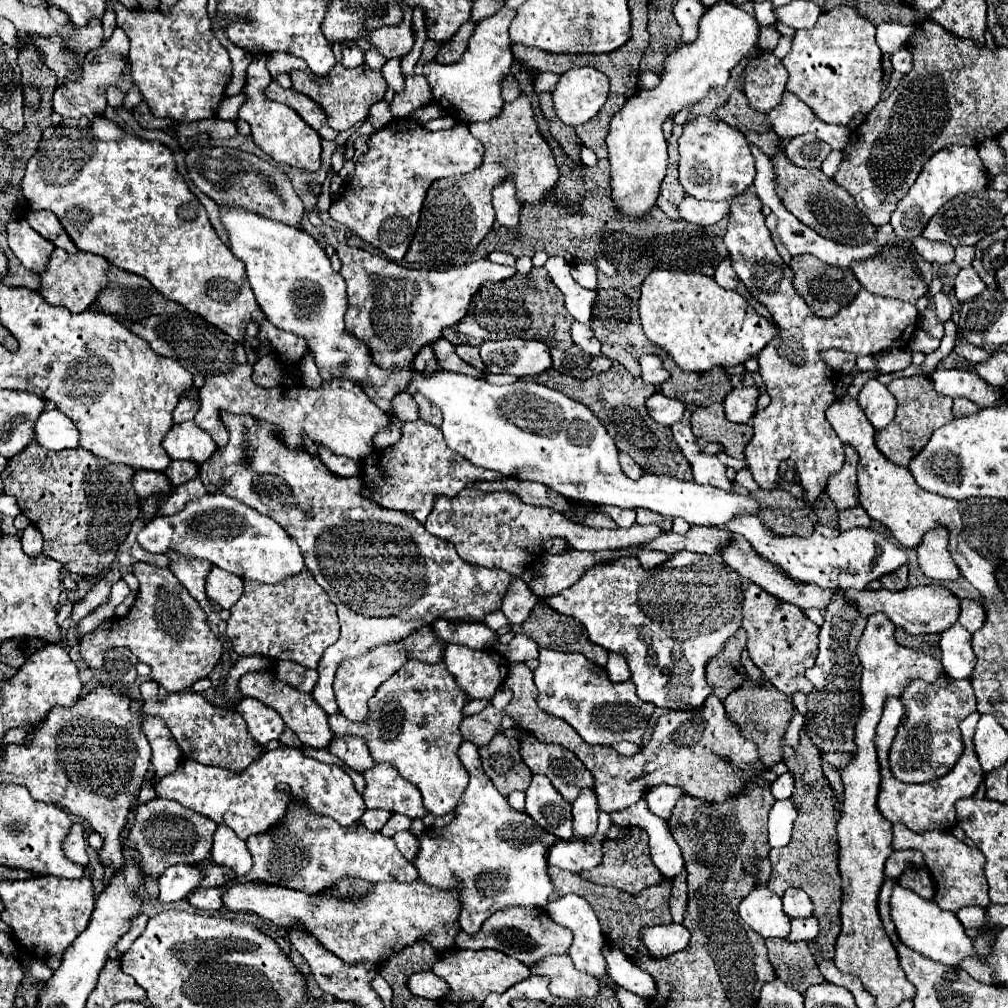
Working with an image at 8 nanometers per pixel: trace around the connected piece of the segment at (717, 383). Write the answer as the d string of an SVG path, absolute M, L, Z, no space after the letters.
M673 359L663 361L665 369L671 373L669 381L661 385L665 397L679 399L685 405L707 407L711 403L723 403L725 395L733 389L729 375L723 367L715 367L705 373L687 373L673 363Z

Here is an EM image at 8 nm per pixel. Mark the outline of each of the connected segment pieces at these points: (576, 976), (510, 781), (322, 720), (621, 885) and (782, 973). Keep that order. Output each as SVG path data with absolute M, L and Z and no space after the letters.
M567 953L547 955L545 959L541 959L541 963L529 965L529 971L531 975L545 975L551 979L549 991L553 997L579 999L595 997L599 993L599 981L593 975L575 969Z
M495 733L491 743L479 749L479 757L485 775L493 781L501 795L507 797L515 789L527 791L533 773L519 755L517 739L509 739L503 733Z
M269 669L269 671L263 671L263 673L247 673L243 675L243 679L239 681L239 687L243 691L245 697L255 697L259 701L263 701L265 705L273 707L277 713L281 713L285 725L299 737L299 741L307 747L313 747L313 749L327 749L333 735L329 731L329 721L327 721L327 713L311 699L311 695L307 693L301 693L285 683L281 683L277 677L275 677L275 671Z
M631 827L631 833L625 839L605 841L603 843L603 859L601 859L599 867L595 867L593 871L583 871L579 875L583 879L591 879L593 883L611 885L611 887L617 887L617 889L621 889L625 893L633 893L633 895L637 895L645 887L661 883L661 879L663 879L661 871L657 871L655 863L651 861L649 845L647 845L647 833L641 831L639 827Z
M767 939L767 949L777 979L795 991L805 993L811 985L825 981L805 941L787 943L785 939Z

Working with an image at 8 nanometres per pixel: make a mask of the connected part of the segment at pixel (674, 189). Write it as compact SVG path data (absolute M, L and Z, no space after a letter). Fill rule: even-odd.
M683 125L673 127L673 135L671 135L671 141L669 141L669 167L667 167L667 175L661 183L661 193L659 193L659 199L657 199L657 205L661 207L661 211L665 215L669 215L671 219L679 219L677 205L685 197L685 191L679 185L679 179L677 179L677 161L679 161L677 139L681 137L681 129L683 129Z

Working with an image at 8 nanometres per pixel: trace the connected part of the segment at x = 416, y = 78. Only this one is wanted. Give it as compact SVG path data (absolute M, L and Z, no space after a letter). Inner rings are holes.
M407 75L405 77L405 89L401 93L395 93L391 101L391 113L393 117L409 117L419 107L425 107L431 103L431 91L429 83L425 83L422 75Z

